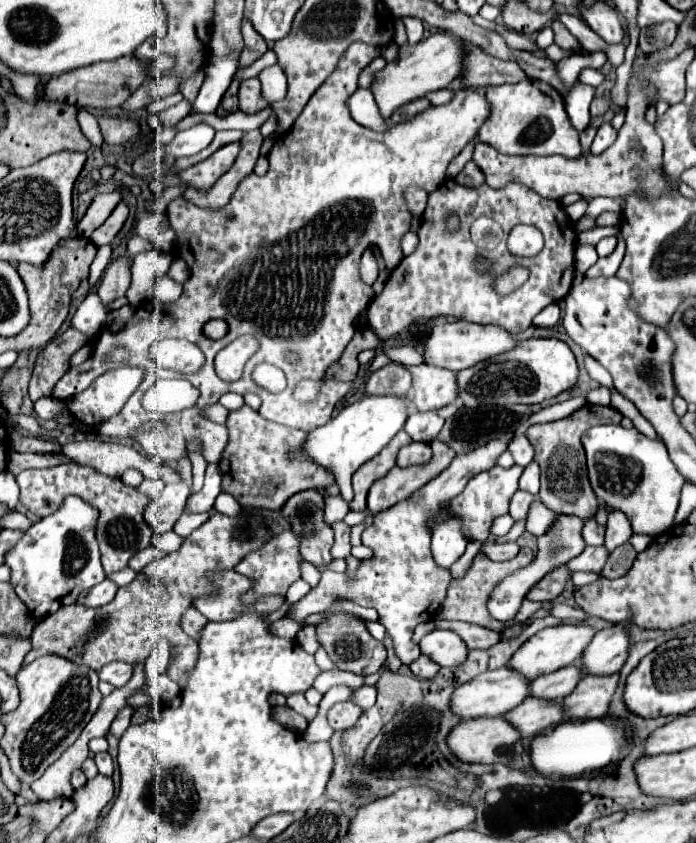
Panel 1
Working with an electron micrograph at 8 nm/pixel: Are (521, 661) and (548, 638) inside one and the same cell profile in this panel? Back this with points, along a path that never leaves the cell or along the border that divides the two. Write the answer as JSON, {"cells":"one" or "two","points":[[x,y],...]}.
{"cells":"one","points":[[535,648]]}

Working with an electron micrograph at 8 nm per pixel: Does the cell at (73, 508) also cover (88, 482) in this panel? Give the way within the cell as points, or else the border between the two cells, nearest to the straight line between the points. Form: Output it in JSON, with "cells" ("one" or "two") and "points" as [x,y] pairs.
{"cells":"two","points":[[39,519],[57,512],[57,509],[63,506],[64,500],[67,497],[79,497],[79,499],[94,507],[98,513],[95,535],[105,573]]}

